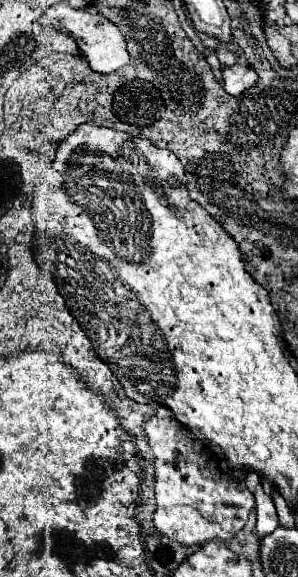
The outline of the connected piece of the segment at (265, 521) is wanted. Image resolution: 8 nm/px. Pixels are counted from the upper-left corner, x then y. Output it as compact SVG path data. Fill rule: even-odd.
M258 484L256 486L256 492L254 492L254 498L256 498L256 532L258 536L266 536L268 532L276 530L280 526L278 522L278 514L276 514L276 508L274 508L274 502L270 498L270 494L264 492L264 486Z

